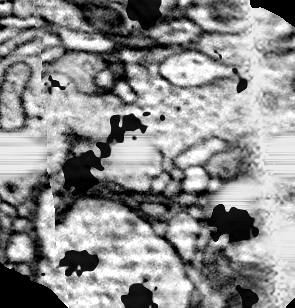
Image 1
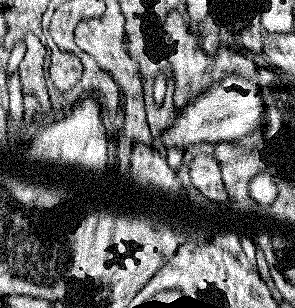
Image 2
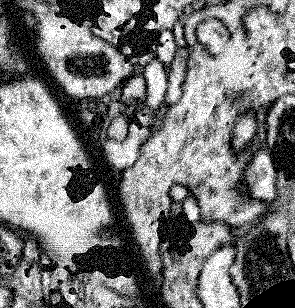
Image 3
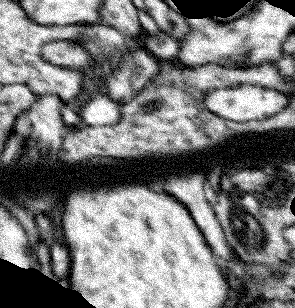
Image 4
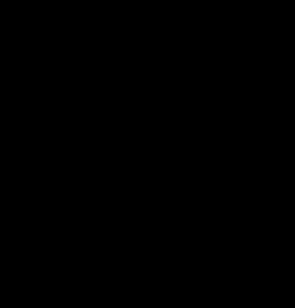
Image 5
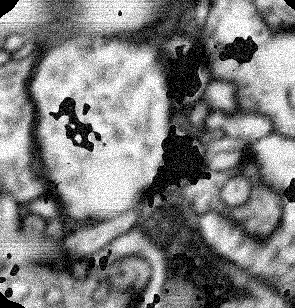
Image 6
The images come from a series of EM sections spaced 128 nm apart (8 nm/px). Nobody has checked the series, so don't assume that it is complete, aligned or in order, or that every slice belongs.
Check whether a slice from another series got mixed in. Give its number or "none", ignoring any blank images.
none

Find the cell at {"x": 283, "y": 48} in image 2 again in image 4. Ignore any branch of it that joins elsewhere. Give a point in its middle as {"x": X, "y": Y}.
{"x": 122, "y": 11}

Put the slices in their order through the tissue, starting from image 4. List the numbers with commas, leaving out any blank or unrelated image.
4, 1, 3, 2, 6

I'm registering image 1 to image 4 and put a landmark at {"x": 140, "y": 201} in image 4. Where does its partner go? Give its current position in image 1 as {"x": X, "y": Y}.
{"x": 130, "y": 256}

